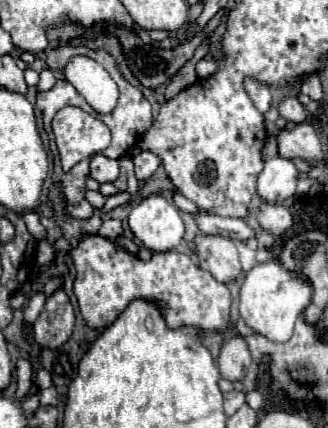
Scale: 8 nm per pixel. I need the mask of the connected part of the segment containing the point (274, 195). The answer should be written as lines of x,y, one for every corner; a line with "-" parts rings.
272,158
264,164
264,170
258,176
256,192
264,202
278,204
294,196
296,182
298,182
296,166
292,162
274,162

